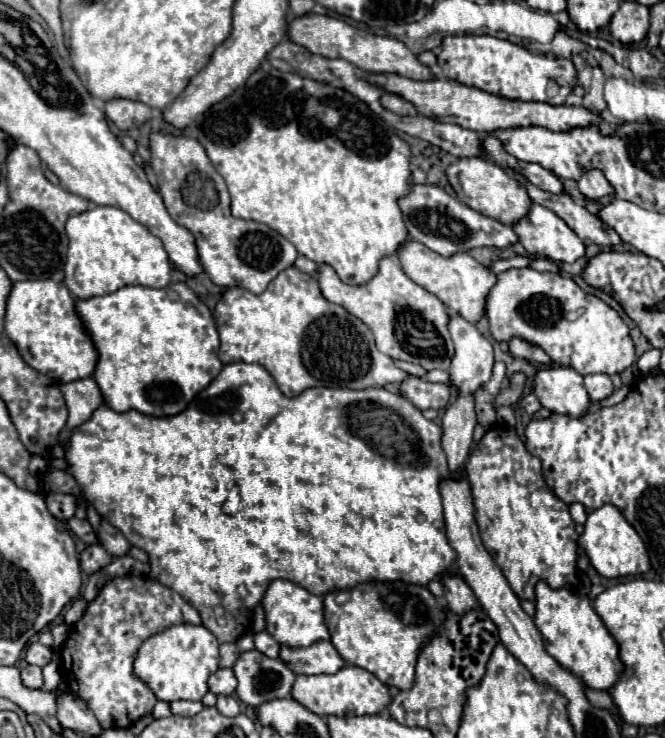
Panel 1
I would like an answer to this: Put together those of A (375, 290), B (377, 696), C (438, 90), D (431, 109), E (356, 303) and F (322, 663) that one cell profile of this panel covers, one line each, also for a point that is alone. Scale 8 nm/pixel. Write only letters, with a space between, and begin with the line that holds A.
A E
B
C D
F

